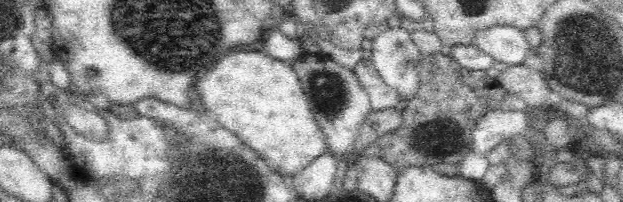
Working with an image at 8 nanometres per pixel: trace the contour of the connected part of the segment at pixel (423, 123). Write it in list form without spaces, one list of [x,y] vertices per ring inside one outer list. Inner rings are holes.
[[[441,51],[435,55],[421,55],[419,81],[419,91],[401,111],[399,127],[381,135],[381,139],[365,147],[363,153],[377,155],[399,171],[407,165],[459,165],[471,153],[471,131],[477,121],[489,111],[497,111],[507,91],[497,79],[491,79],[487,71],[467,71],[459,67],[451,55],[443,55]]]

